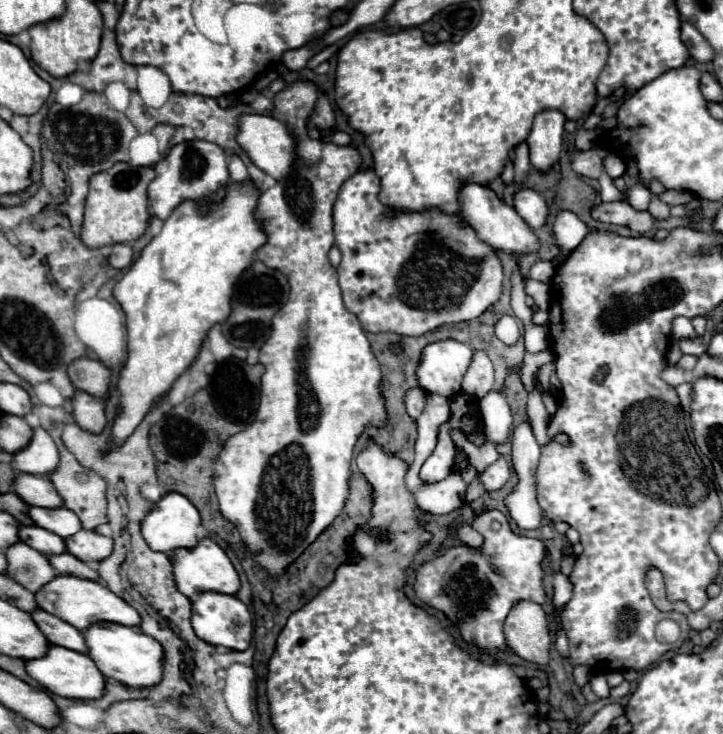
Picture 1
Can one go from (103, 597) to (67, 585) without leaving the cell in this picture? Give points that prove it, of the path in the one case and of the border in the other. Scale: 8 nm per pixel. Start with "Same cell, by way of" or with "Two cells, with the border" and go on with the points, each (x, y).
Same cell, by way of (82, 598)

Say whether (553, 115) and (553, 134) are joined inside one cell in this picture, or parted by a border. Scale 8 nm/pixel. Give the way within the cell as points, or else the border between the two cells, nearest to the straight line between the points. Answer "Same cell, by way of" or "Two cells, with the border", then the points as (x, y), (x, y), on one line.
Same cell, by way of (557, 125)

